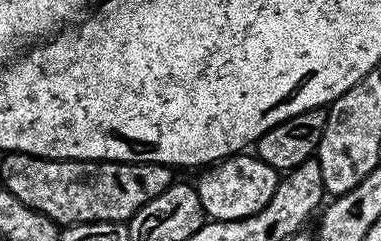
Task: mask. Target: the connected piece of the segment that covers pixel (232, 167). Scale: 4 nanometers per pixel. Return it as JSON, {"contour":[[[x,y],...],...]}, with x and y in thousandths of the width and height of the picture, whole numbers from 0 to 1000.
{"contour":[[[640,627],[614,651],[591,651],[535,697],[517,747],[522,822],[535,888],[559,917],[609,917],[643,909],[675,876],[685,876],[717,826],[717,793],[727,793],[735,705],[706,693],[677,643]]]}

